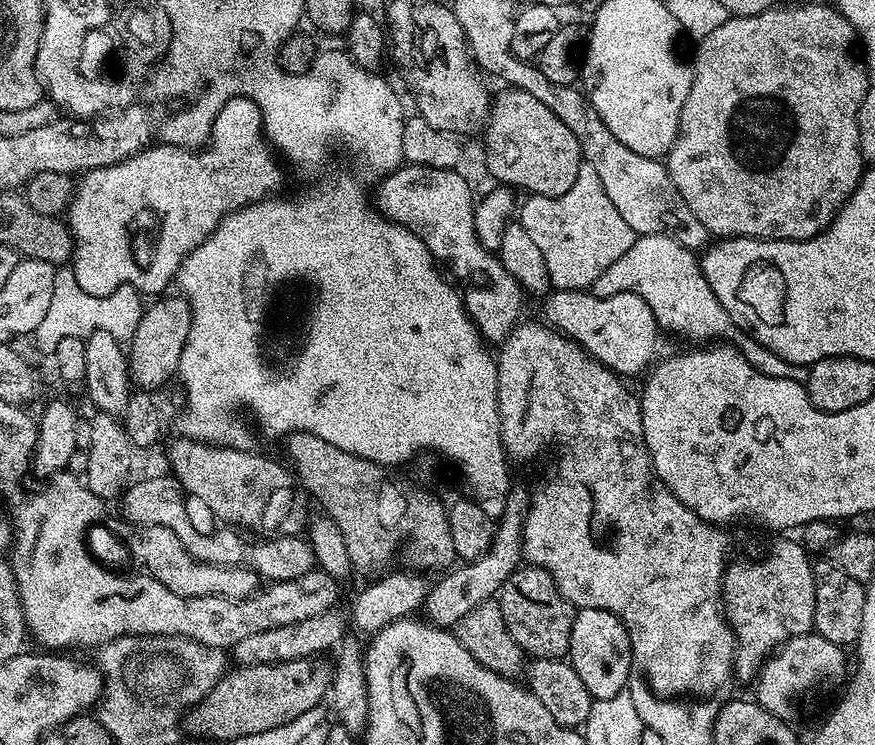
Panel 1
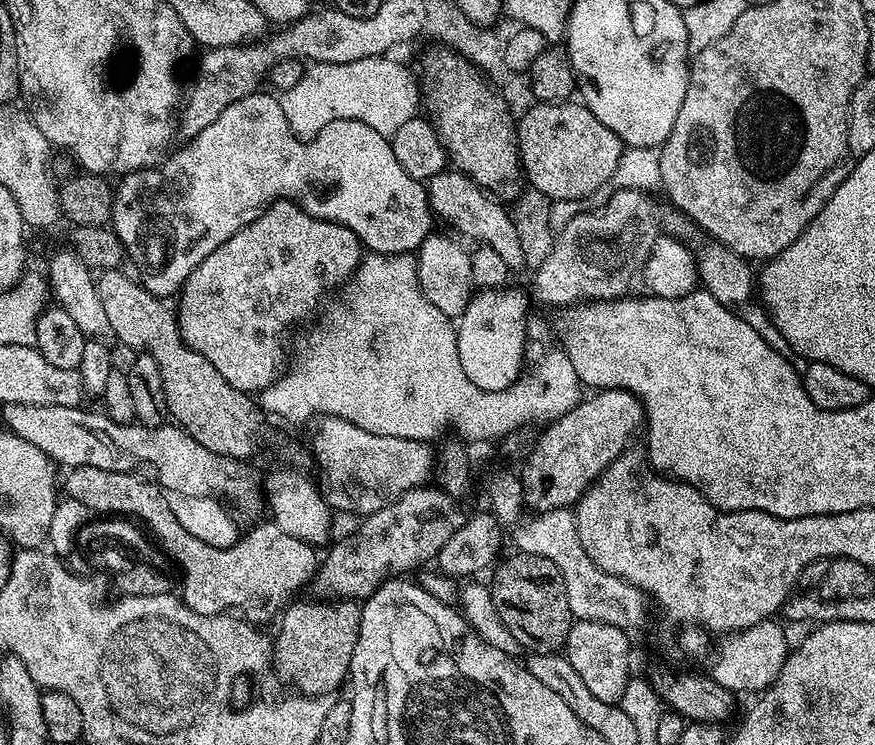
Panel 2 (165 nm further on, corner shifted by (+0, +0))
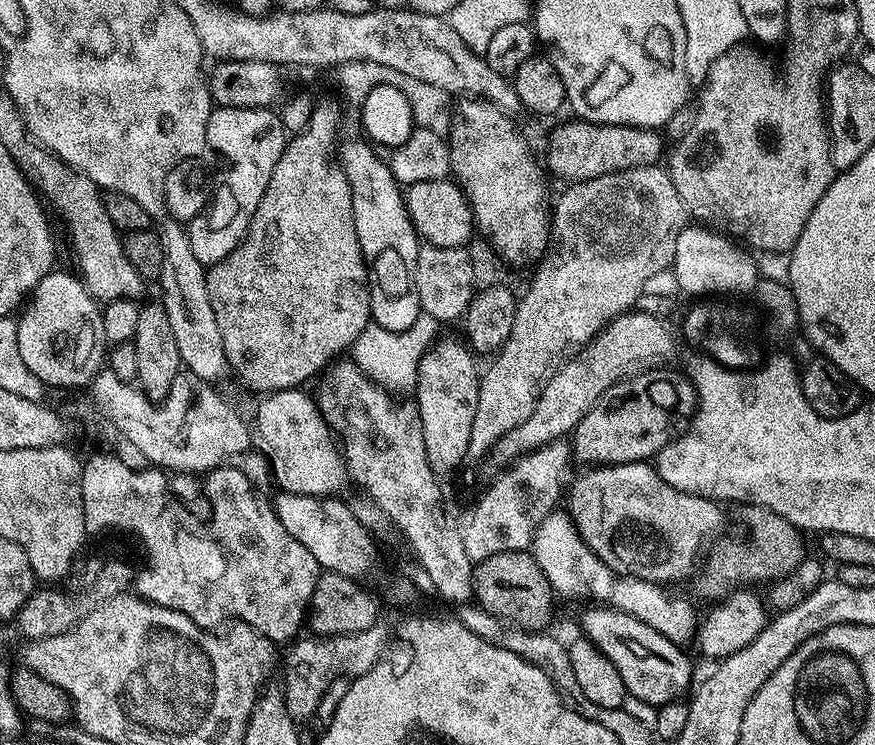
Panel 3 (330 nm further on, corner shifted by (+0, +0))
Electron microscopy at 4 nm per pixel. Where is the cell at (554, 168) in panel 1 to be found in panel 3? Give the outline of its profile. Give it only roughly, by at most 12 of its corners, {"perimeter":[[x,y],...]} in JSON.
{"perimeter":[[572,118],[548,164],[563,182],[651,168],[666,140],[651,128]]}

